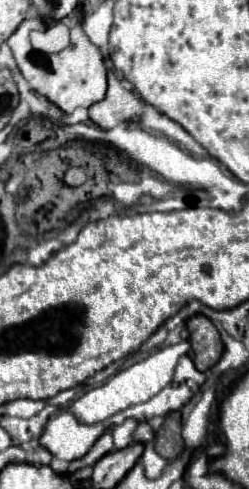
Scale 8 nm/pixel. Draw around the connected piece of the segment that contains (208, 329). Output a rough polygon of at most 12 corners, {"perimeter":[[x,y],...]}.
{"perimeter":[[209,317],[189,319],[189,343],[199,371],[221,359],[223,341]]}

